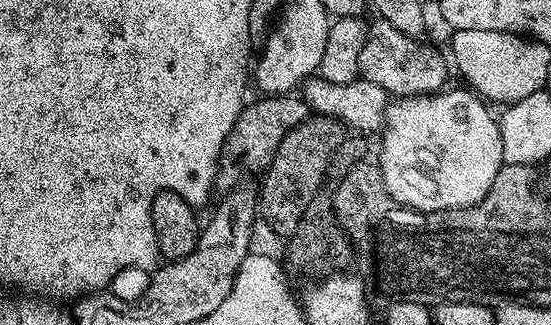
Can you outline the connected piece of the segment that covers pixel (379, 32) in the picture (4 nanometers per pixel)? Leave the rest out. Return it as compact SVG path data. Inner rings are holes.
M383 20L367 27L360 53L359 77L378 84L389 96L434 94L445 89L449 63L432 46L423 46L423 41L406 36Z

